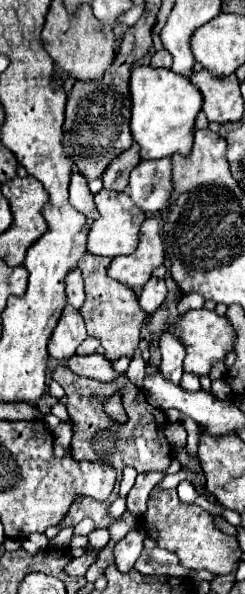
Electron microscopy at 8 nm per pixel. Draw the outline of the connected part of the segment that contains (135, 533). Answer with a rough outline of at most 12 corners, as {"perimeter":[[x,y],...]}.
{"perimeter":[[132,526],[116,544],[120,572],[132,570],[144,550],[146,530]]}

